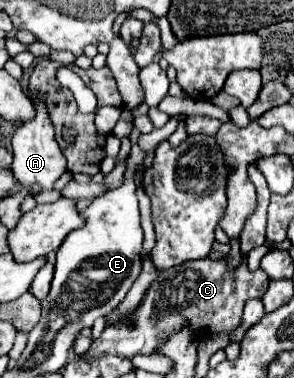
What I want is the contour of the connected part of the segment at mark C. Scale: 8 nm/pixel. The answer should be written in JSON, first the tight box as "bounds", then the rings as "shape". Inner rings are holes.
{"bounds":[78,257,268,361],"shape":[[[226,257],[222,259],[198,259],[186,261],[186,265],[170,267],[160,273],[160,277],[146,291],[138,313],[134,313],[134,321],[130,325],[106,327],[102,337],[98,337],[92,347],[78,355],[80,361],[94,361],[102,355],[150,355],[174,329],[182,327],[182,321],[190,321],[190,327],[198,333],[200,329],[210,329],[210,333],[234,331],[240,325],[244,303],[252,297],[262,297],[266,291],[268,277],[264,271],[250,273],[246,265],[240,265],[236,271],[228,271]]]}

